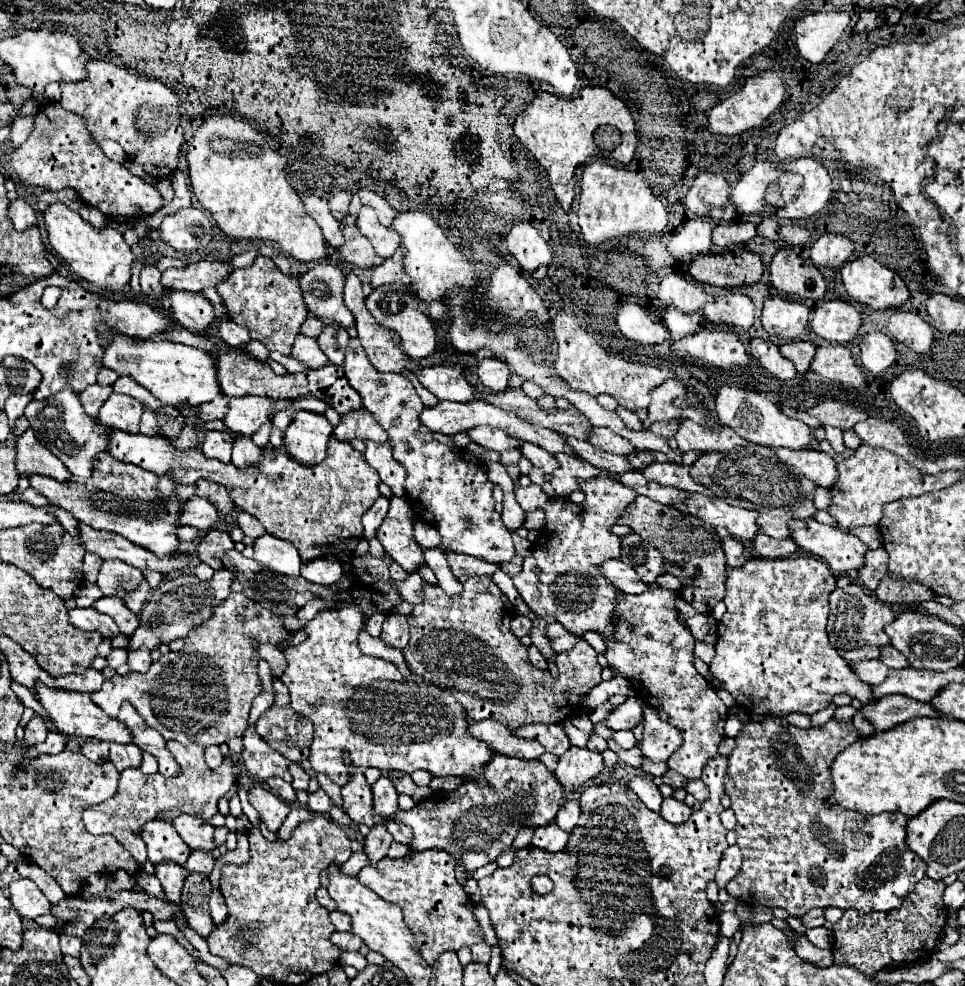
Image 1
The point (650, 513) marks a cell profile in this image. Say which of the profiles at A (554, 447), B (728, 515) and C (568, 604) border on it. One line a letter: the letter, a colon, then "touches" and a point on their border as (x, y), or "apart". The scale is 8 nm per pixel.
A: apart
B: touches (697, 517)
C: touches (625, 509)

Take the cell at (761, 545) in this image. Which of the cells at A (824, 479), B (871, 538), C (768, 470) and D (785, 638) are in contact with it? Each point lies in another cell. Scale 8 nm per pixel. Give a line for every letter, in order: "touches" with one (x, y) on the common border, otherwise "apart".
A: apart
B: apart
C: touches (773, 537)
D: touches (772, 558)

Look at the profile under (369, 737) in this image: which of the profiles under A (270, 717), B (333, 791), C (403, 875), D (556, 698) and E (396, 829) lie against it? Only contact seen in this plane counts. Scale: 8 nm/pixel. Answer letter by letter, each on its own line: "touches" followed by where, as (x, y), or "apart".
A: touches (312, 728)
B: touches (329, 779)
C: apart
D: touches (445, 691)
E: apart

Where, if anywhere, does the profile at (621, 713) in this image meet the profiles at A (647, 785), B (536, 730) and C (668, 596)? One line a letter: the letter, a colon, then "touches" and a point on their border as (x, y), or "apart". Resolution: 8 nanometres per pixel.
A: apart
B: apart
C: touches (640, 700)

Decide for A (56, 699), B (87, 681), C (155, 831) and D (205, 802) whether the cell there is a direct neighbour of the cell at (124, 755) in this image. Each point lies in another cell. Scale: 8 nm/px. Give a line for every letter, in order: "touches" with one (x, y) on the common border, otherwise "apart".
A: touches (120, 743)
B: apart
C: apart
D: touches (128, 767)

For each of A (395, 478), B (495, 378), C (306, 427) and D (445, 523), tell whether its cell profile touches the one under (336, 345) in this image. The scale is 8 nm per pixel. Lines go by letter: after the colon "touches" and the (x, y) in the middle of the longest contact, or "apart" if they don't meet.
A: apart
B: apart
C: apart
D: touches (345, 352)

